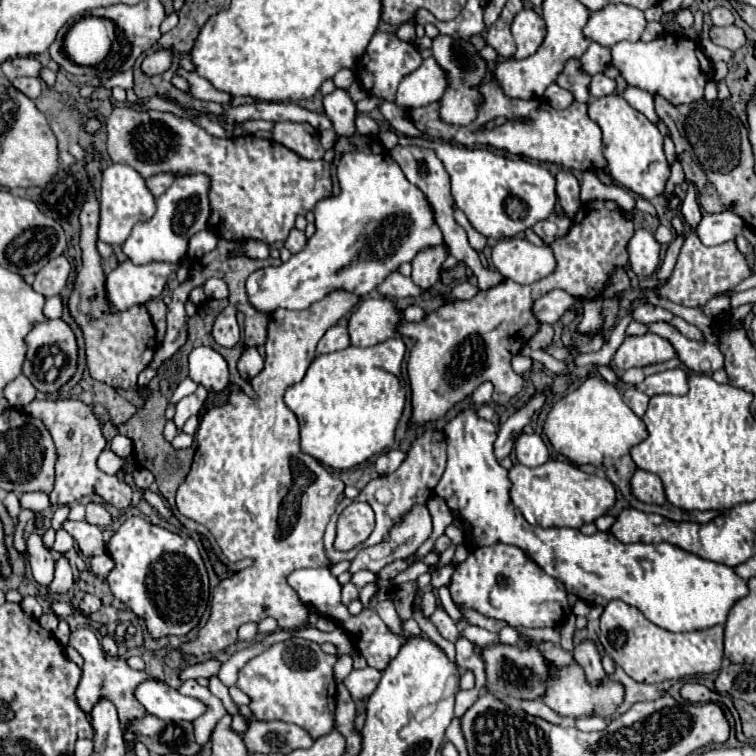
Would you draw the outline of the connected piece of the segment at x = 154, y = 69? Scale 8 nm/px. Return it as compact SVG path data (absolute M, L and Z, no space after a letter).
M160 50L160 52L154 52L152 56L148 56L144 62L142 62L142 72L144 74L162 74L168 70L170 66L170 52L166 50Z

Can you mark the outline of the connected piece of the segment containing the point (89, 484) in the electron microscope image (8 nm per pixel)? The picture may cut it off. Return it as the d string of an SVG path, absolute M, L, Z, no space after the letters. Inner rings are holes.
M34 400L28 406L22 408L26 414L40 418L54 442L56 442L56 452L58 452L58 462L56 462L56 482L54 490L50 494L52 504L74 504L82 500L84 496L96 492L102 496L108 504L116 508L126 508L132 502L132 488L118 480L116 476L110 476L96 466L96 458L106 446L106 440L102 436L102 426L92 412L92 408L80 400ZM68 432L72 432L72 438L68 438Z

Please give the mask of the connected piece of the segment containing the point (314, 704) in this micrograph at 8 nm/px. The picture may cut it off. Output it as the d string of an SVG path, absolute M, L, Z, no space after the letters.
M290 638L276 642L238 672L236 686L252 698L252 712L256 720L282 720L296 724L310 732L312 738L320 738L334 728L334 704L336 704L336 680L334 668L336 656L324 654L316 642L304 638Z

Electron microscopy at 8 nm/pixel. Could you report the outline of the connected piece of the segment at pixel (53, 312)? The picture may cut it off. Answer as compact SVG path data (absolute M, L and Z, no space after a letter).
M52 296L46 299L43 313L48 319L60 318L64 309L64 304L59 296Z

